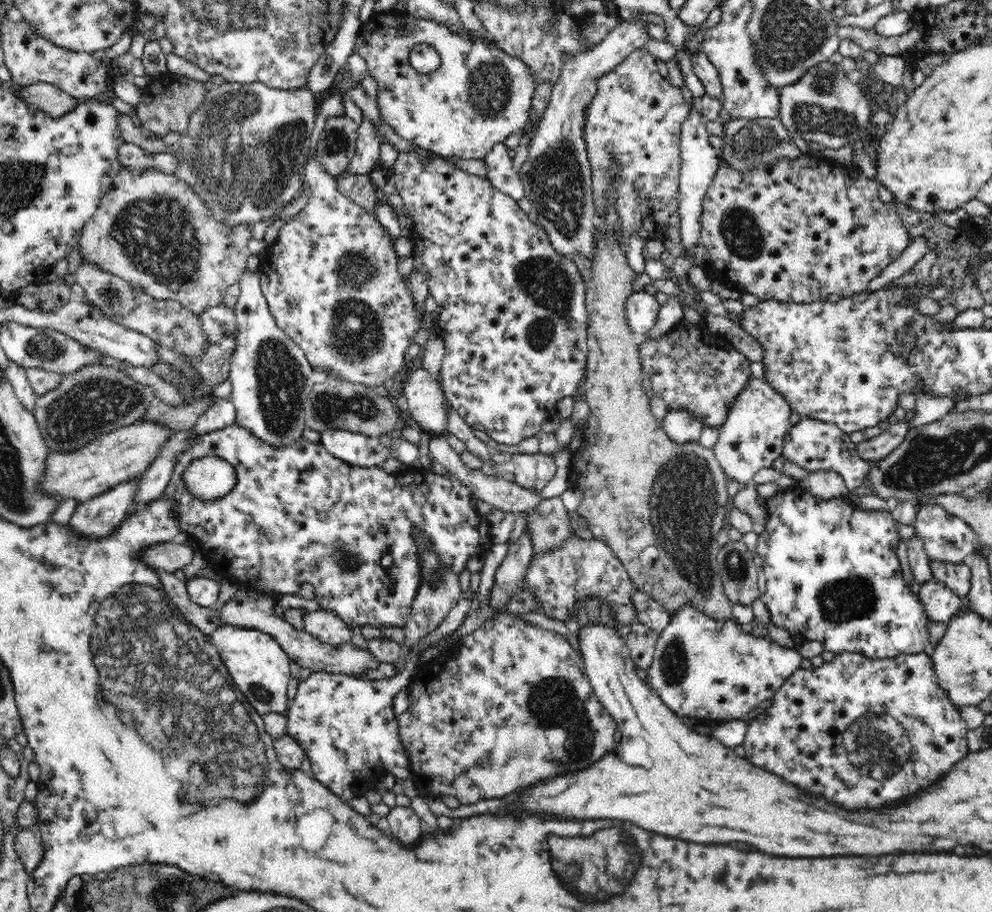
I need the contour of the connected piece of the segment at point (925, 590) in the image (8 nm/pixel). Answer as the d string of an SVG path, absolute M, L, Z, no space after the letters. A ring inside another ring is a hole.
M934 578L921 584L919 599L922 601L924 611L931 622L948 623L954 616L960 614L961 597L942 581L936 581Z

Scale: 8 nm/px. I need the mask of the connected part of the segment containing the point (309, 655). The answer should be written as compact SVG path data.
M241 586L228 602L224 603L222 609L218 612L223 624L234 626L245 626L248 629L259 630L275 638L281 647L286 651L290 660L299 664L301 668L310 668L312 672L320 671L329 673L340 673L345 675L362 674L370 669L375 669L379 661L367 649L355 647L351 642L346 644L332 646L320 642L318 638L308 634L305 630L298 631L283 617L277 616L274 611L274 601L266 597L262 592Z

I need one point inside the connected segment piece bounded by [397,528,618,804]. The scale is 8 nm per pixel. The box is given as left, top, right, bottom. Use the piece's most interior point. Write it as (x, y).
(512, 674)

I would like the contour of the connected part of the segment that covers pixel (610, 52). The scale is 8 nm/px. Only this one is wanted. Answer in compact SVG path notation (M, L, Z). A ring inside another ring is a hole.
M638 20L622 21L614 30L611 30L600 42L593 45L586 52L578 52L576 56L565 56L564 64L560 68L560 78L553 85L550 102L539 120L536 132L529 146L529 155L519 169L519 177L523 182L525 197L531 208L538 213L537 224L548 234L548 241L558 254L572 258L580 255L591 259L595 256L595 230L596 208L594 206L594 193L592 190L592 171L587 155L583 130L585 123L585 108L596 94L598 79L608 71L614 70L626 57L643 51L644 47L653 38L646 31L648 22Z

